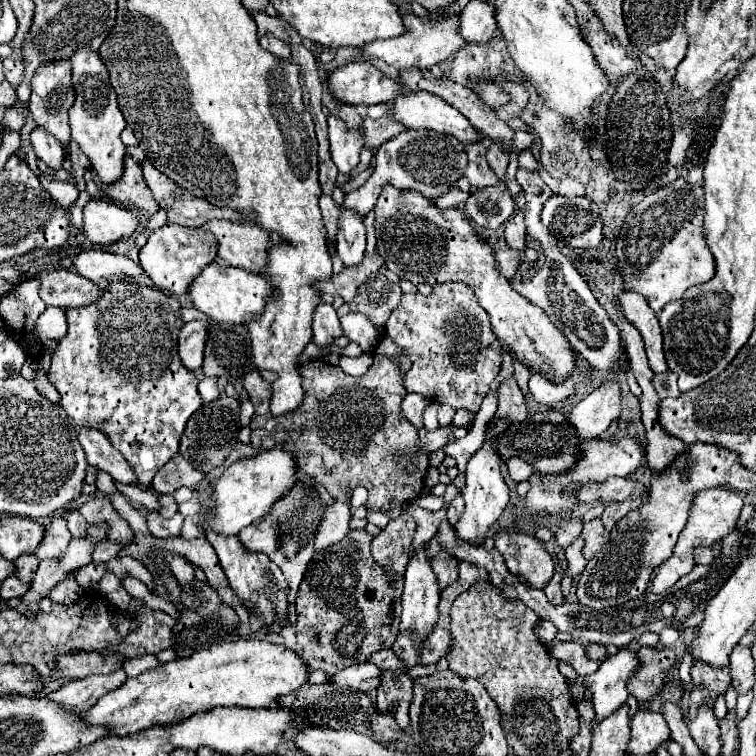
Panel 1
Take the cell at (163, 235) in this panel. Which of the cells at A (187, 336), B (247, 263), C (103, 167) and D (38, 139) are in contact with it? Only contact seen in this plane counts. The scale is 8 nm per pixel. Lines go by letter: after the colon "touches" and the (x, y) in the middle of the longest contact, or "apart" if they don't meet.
A: apart
B: touches (214, 237)
C: apart
D: apart

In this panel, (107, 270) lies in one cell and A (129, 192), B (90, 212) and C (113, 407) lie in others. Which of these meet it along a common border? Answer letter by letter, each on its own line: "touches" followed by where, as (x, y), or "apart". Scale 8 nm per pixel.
A: apart
B: touches (98, 246)
C: touches (127, 280)

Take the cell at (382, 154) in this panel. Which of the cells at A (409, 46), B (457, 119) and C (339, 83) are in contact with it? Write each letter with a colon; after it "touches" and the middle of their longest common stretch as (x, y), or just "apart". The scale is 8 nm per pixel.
A: apart
B: touches (438, 132)
C: apart

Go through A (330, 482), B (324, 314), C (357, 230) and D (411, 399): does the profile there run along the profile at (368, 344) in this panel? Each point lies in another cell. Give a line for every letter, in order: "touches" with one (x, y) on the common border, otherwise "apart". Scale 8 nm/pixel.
A: touches (376, 343)
B: touches (341, 327)
C: apart
D: apart

